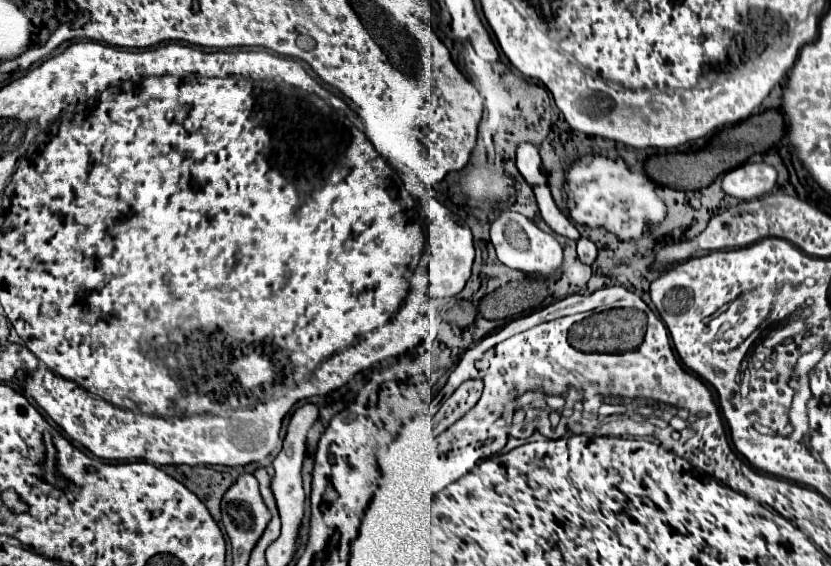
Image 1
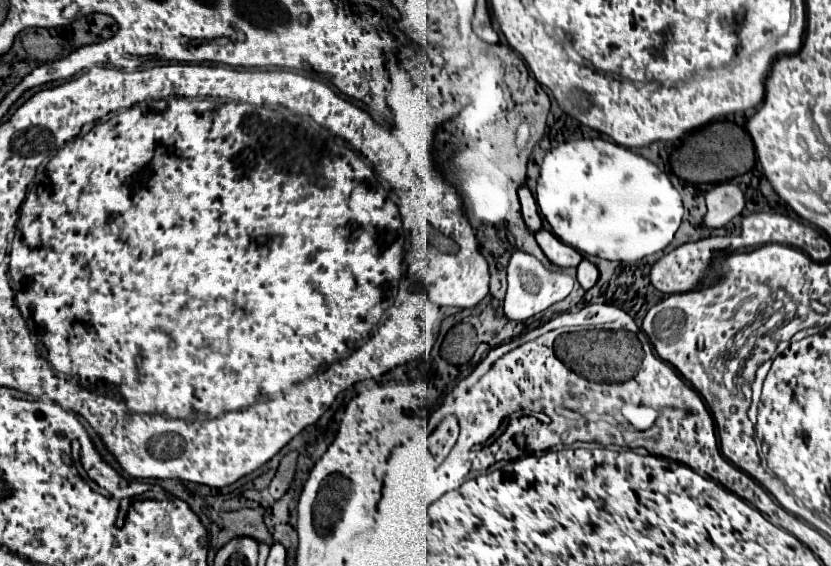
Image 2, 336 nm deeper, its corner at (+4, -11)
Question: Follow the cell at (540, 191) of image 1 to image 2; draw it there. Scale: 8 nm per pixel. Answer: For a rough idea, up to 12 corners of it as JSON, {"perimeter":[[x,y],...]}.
{"perimeter":[[544,228],[538,246],[560,268],[578,266],[582,256]]}

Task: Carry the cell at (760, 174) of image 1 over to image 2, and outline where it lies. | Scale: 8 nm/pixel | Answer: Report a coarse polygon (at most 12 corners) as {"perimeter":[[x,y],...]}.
{"perimeter":[[732,182],[706,192],[704,224],[720,228],[744,210],[744,192]]}

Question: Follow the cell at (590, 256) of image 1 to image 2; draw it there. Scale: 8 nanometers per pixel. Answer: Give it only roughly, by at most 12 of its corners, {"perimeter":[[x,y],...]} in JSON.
{"perimeter":[[584,258],[578,264],[578,282],[590,290],[598,280],[598,268]]}

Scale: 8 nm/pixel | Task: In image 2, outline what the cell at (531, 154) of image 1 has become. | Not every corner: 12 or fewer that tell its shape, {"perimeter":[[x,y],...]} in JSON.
{"perimeter":[[524,184],[518,190],[526,226],[542,228],[538,204]]}

